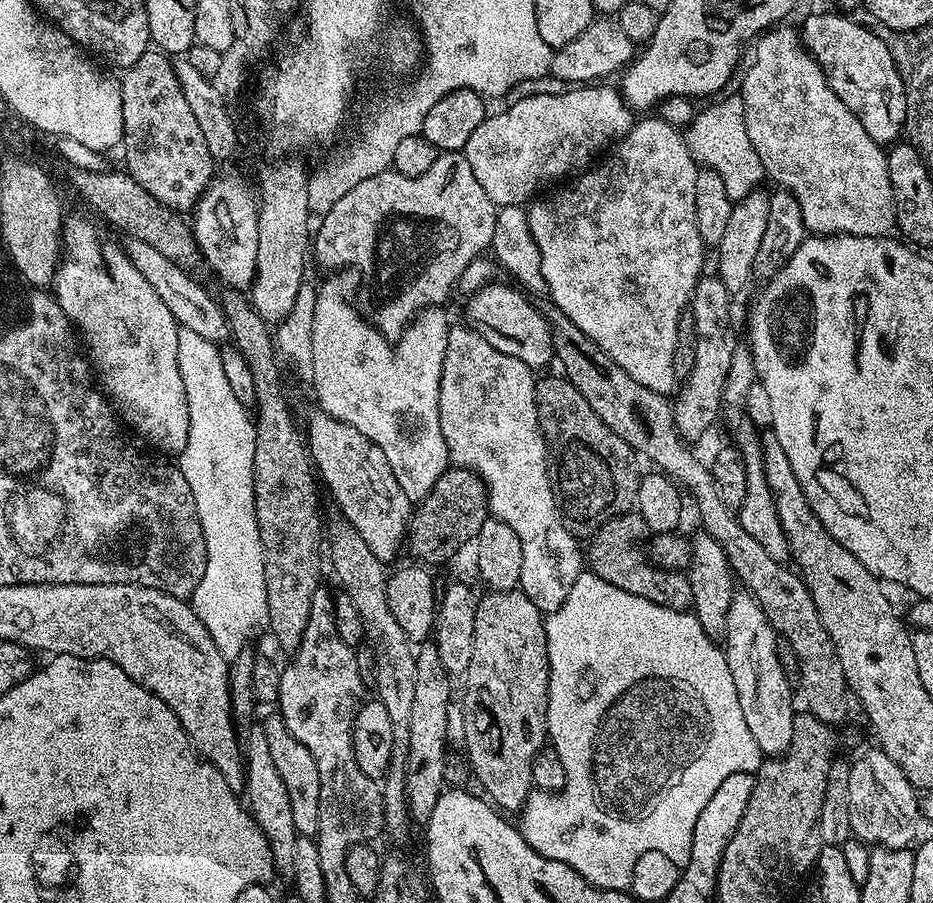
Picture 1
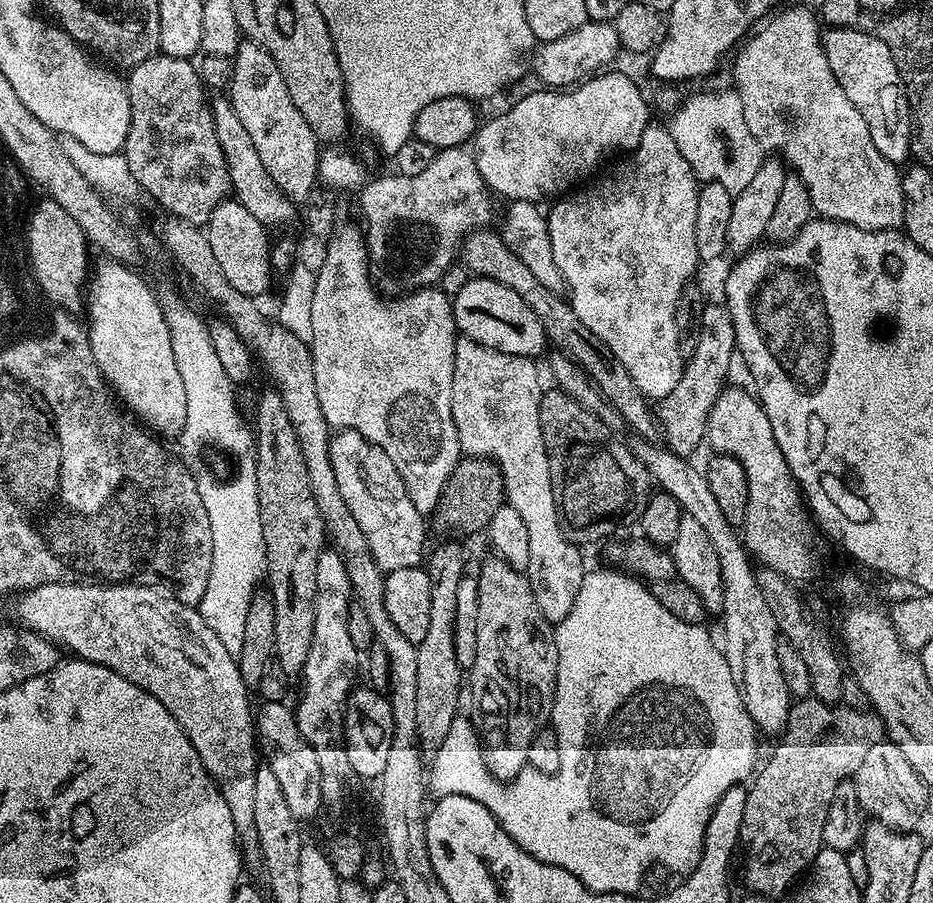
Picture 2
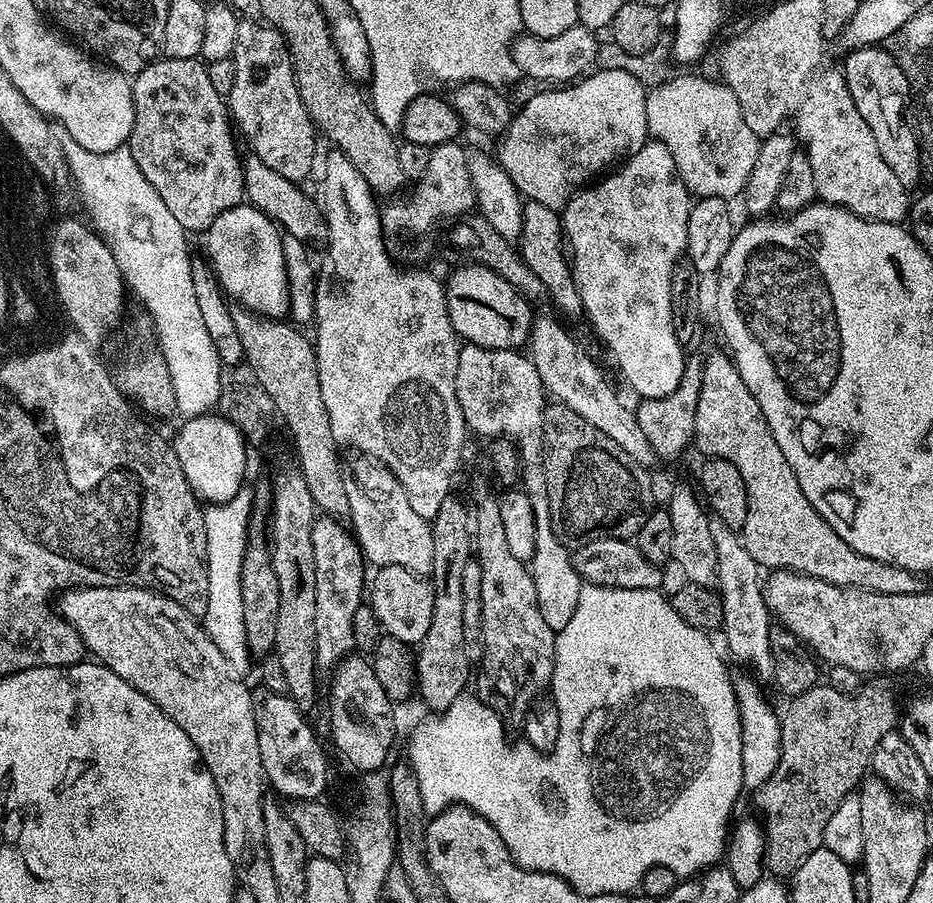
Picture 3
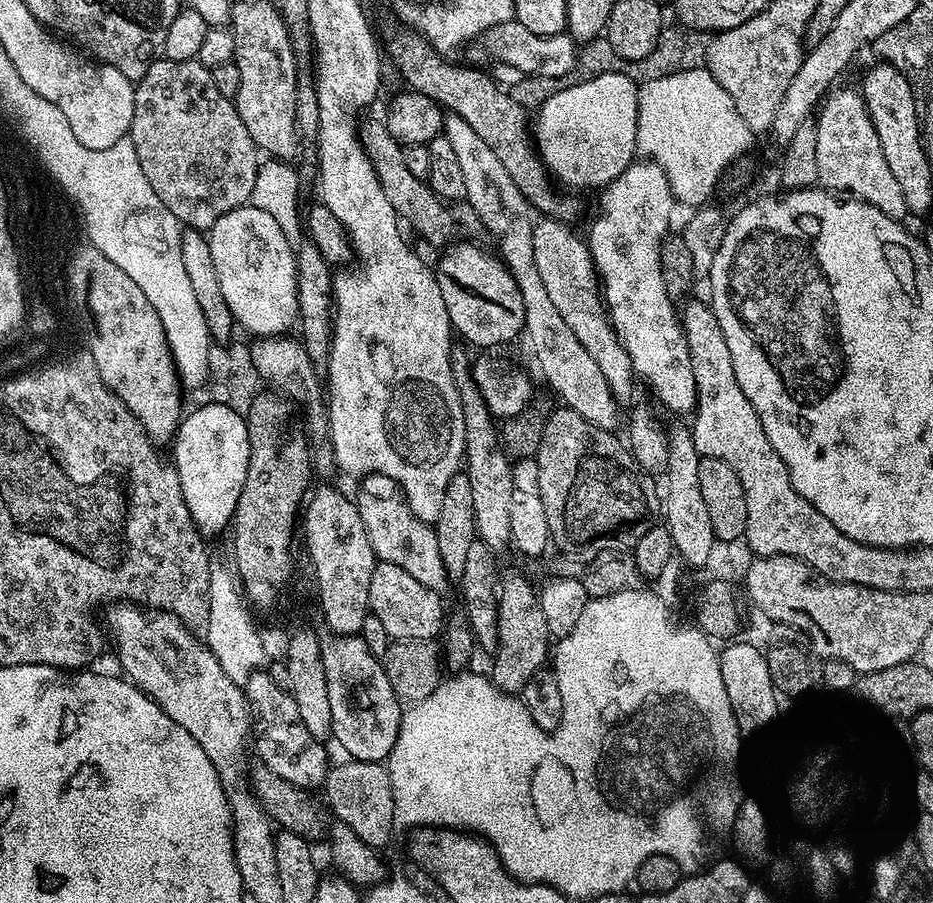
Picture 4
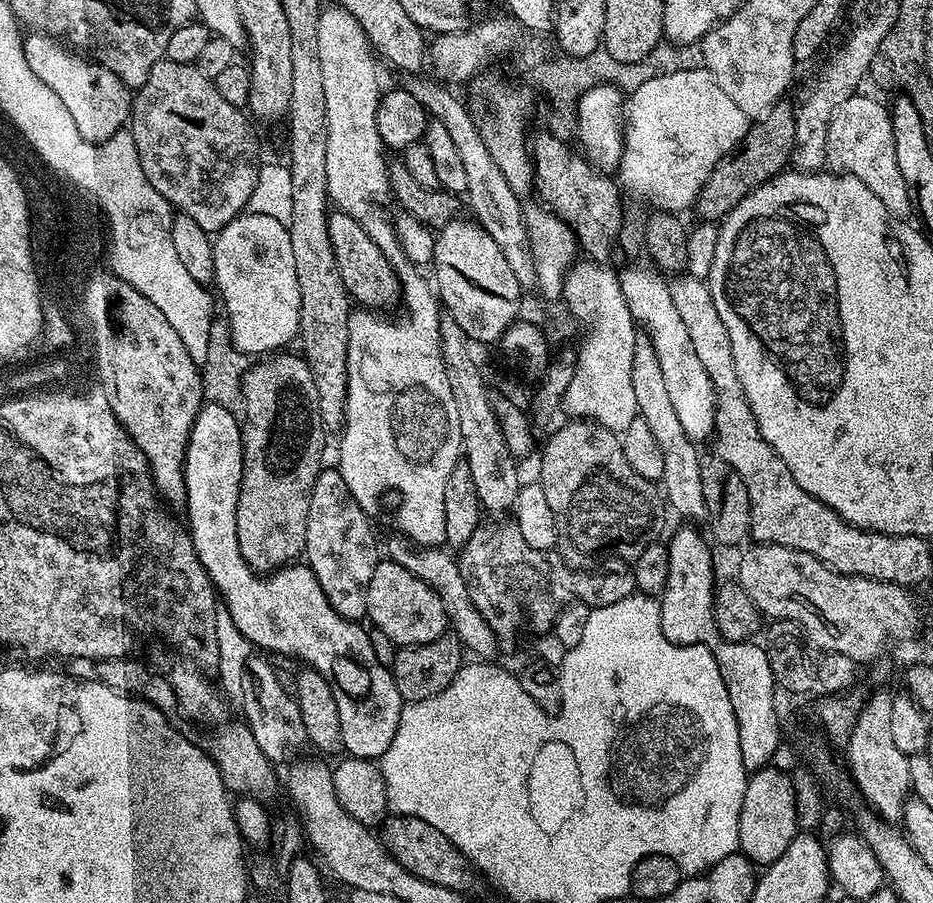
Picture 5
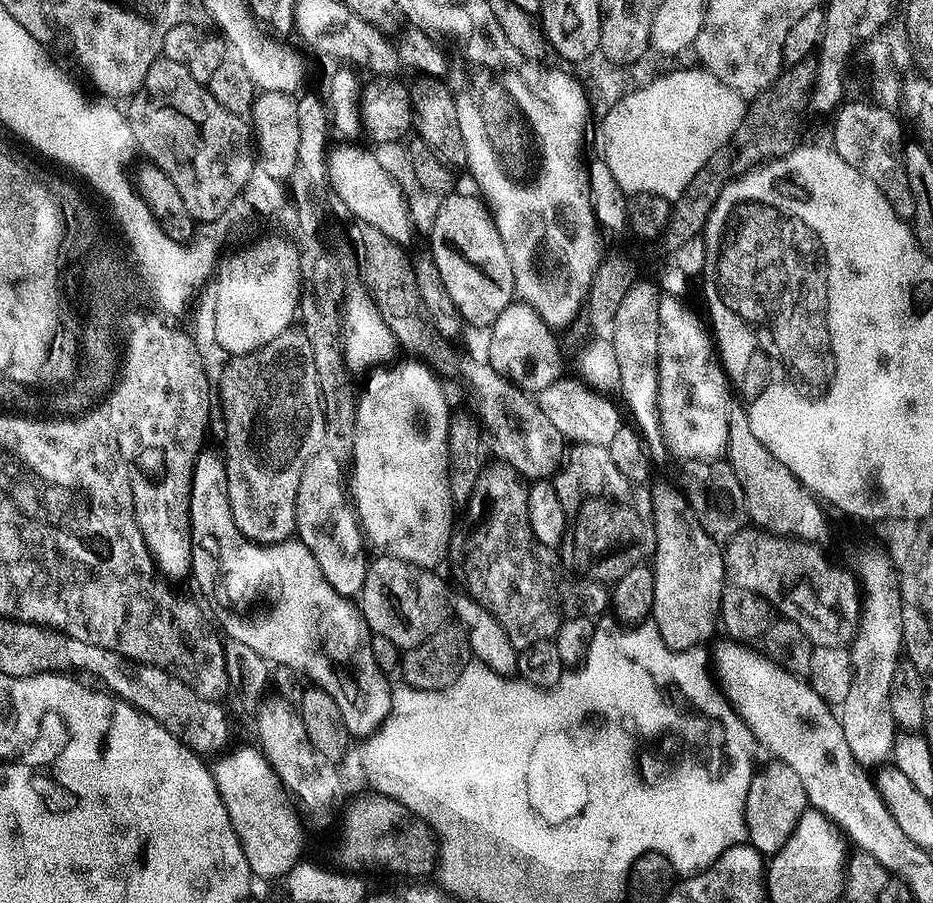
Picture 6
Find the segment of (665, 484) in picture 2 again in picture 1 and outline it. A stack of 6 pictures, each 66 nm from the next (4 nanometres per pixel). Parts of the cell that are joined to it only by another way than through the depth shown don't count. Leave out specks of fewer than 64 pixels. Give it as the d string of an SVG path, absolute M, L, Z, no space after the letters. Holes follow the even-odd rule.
M743 590L733 591L722 637L724 657L734 678L734 690L738 690L738 703L742 705L746 726L750 734L754 734L761 753L768 758L788 749L794 728L794 688L788 685L790 678L782 670L782 662L778 662L777 639L762 606L758 606L753 596Z

